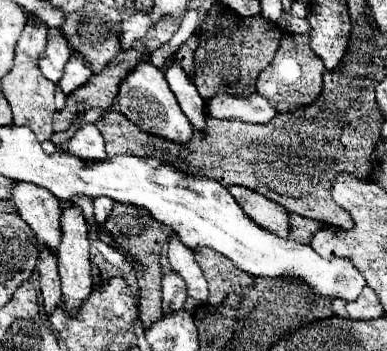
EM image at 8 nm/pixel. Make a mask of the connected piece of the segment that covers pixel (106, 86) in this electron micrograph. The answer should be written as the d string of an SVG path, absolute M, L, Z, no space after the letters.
M137 48L123 50L123 54L119 54L119 58L115 58L115 62L111 62L111 66L107 66L107 70L103 70L103 74L97 74L97 76L93 74L87 84L77 88L67 98L65 110L61 110L53 116L53 130L55 132L67 130L71 126L75 114L83 108L83 104L85 104L85 110L111 108L119 94L121 82L141 60L145 60L145 50L137 50Z

